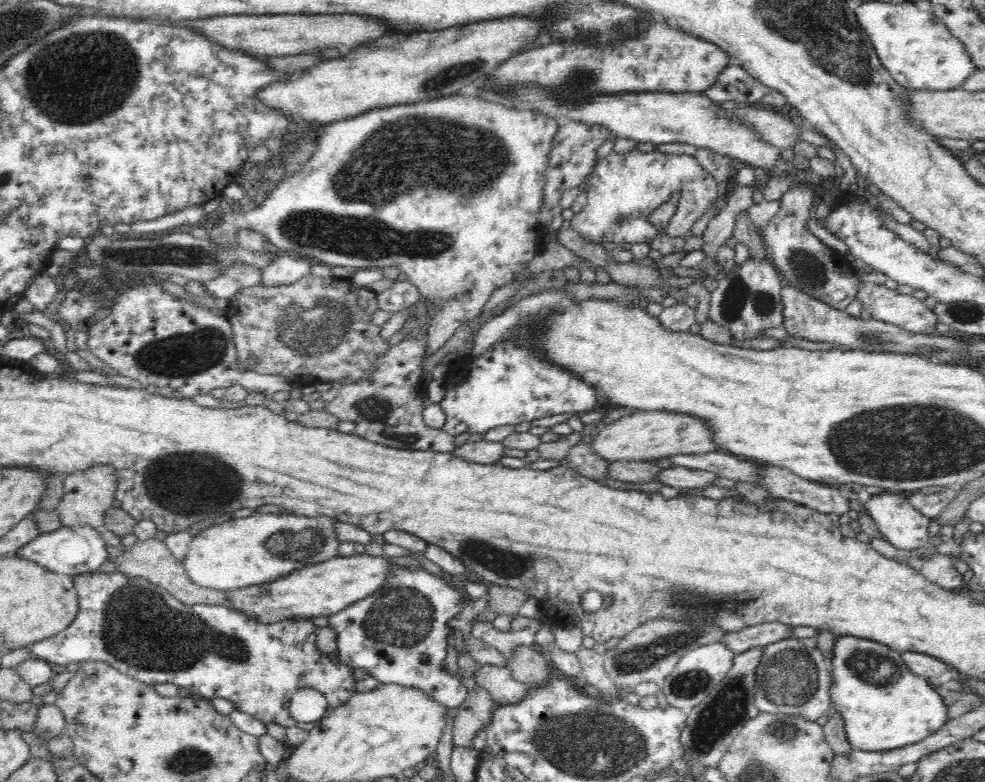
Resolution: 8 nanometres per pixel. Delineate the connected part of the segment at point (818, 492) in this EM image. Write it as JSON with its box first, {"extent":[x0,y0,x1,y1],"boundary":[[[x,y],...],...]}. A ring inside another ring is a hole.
{"extent":[760,467,850,515],"boundary":[[[760,467],[760,477],[760,488],[777,498],[791,500],[824,514],[842,515],[850,510],[849,500],[836,488],[802,479],[786,468]]]}

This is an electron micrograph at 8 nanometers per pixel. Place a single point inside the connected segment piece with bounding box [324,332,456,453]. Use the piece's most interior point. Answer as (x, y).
(385, 407)

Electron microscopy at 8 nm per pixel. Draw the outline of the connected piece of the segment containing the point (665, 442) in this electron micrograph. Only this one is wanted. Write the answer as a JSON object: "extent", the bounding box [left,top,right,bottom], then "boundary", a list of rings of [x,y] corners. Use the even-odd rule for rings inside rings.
{"extent":[591,411,717,464],"boundary":[[[634,411],[601,429],[591,446],[608,464],[610,462],[655,462],[678,454],[705,454],[717,452],[714,432],[710,426],[694,416],[672,411]]]}

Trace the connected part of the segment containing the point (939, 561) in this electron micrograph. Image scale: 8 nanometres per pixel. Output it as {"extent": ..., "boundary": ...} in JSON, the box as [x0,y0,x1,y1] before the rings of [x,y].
{"extent":[920,553,963,590],"boundary":[[[934,553],[925,557],[922,562],[920,571],[930,582],[945,589],[958,590],[963,588],[962,574],[954,567],[952,558]]]}

